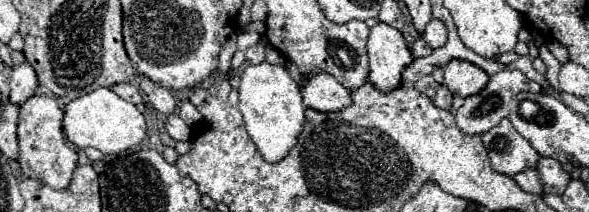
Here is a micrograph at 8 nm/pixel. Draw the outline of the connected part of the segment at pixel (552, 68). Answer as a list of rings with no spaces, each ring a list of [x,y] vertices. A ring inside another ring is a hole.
[[[541,47],[541,57],[543,57],[545,65],[547,65],[547,73],[545,73],[547,83],[549,83],[555,91],[561,91],[561,85],[559,85],[559,67],[561,67],[561,63],[549,53],[547,47]]]

